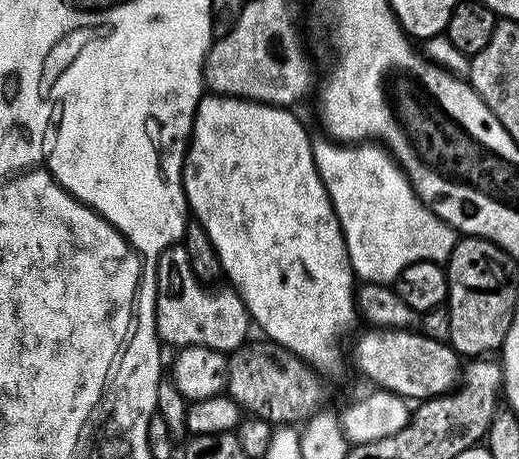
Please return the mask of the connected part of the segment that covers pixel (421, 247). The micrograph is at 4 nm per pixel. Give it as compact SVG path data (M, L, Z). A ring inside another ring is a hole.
M332 140L313 142L315 168L329 193L331 204L337 213L341 231L347 244L347 256L354 275L361 282L396 283L399 272L407 264L416 262L444 263L458 240L453 227L447 225L439 216L432 214L422 204L413 185L397 165L392 154L382 153L382 158L373 158L365 162L366 147L361 144L342 144Z

